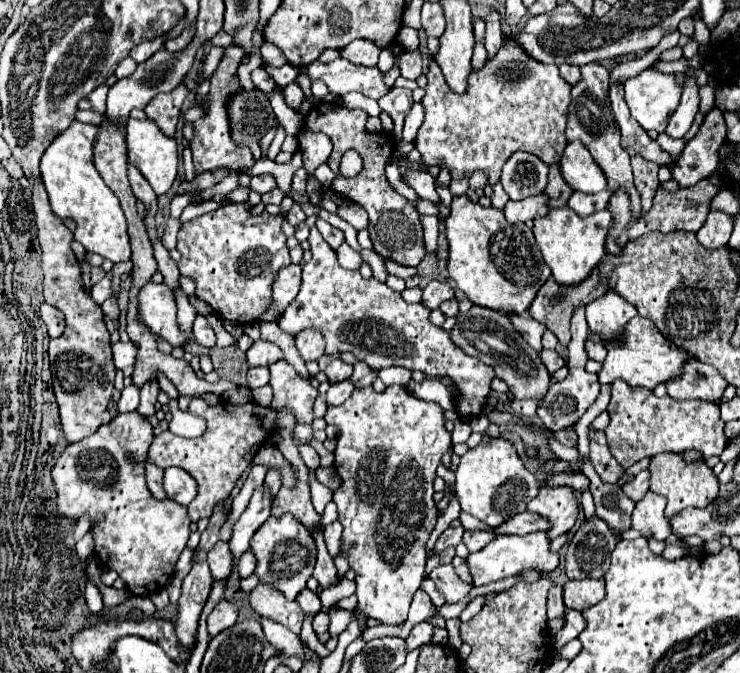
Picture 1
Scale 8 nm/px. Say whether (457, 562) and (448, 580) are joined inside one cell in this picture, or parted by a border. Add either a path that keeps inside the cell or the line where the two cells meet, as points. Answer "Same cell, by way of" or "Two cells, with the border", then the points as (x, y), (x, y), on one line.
Two cells, with the border (450, 563), (453, 565), (457, 575), (463, 581), (466, 581), (467, 583), (473, 583)

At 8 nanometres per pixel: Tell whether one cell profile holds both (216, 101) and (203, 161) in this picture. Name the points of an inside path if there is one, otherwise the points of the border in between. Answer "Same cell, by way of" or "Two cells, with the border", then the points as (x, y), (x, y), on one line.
Same cell, by way of (213, 148)

